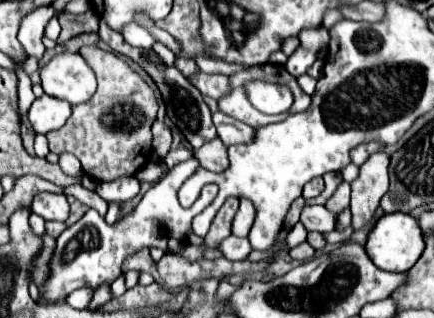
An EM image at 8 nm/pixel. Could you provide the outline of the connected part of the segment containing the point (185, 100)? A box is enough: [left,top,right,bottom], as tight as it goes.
[99,19,217,151]

